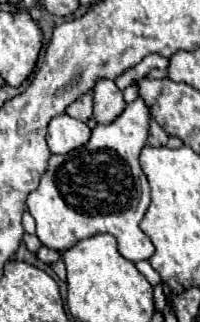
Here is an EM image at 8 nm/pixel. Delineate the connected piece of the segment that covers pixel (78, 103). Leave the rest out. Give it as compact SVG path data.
M87 92L83 94L79 100L75 100L69 108L67 108L67 114L71 118L77 118L81 122L87 122L91 116L93 116L93 94Z

